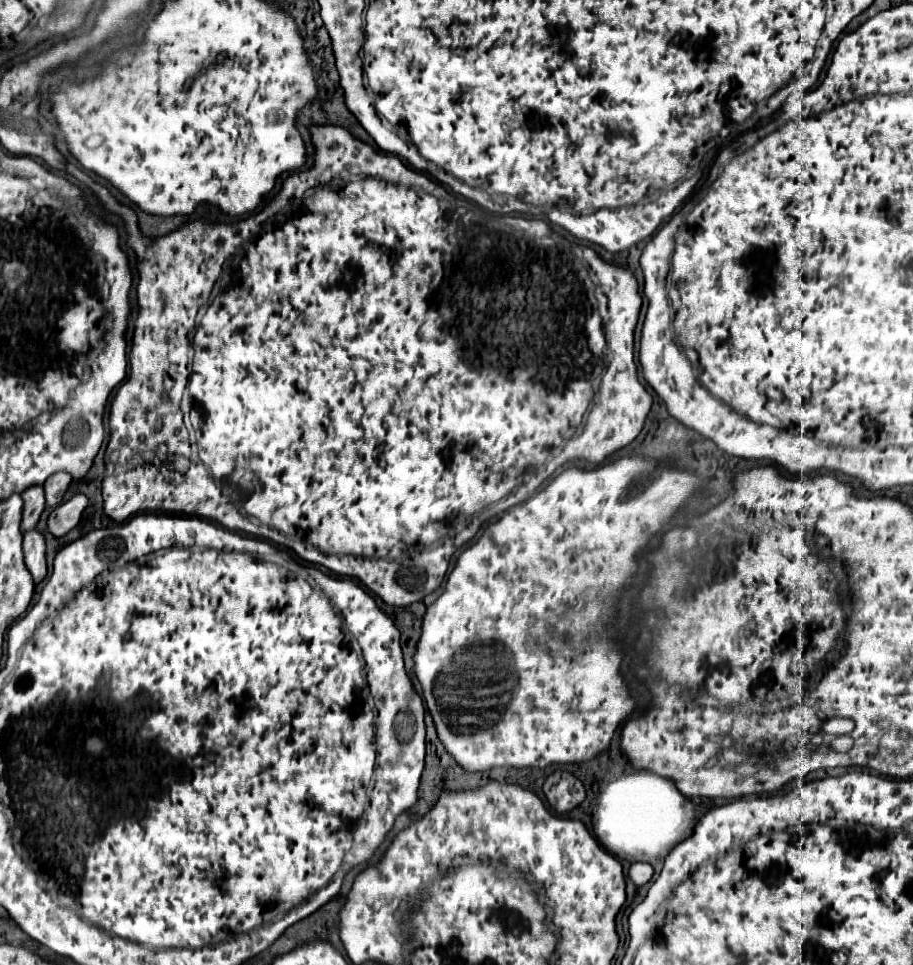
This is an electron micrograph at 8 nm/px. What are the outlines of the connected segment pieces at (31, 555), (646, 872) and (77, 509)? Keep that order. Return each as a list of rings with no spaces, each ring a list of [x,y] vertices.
[[[33,528],[31,532],[25,532],[23,538],[23,552],[25,552],[25,564],[29,568],[29,572],[33,574],[35,582],[41,582],[47,574],[47,566],[45,566],[45,536],[43,532],[39,532],[37,528]]]
[[[637,862],[637,864],[631,864],[629,868],[629,878],[633,880],[635,886],[643,886],[651,880],[653,876],[653,868],[651,864],[643,864],[643,862]]]
[[[75,494],[67,502],[59,504],[49,514],[49,532],[53,536],[65,536],[69,530],[73,530],[79,524],[87,504],[89,504],[89,498],[85,494]]]

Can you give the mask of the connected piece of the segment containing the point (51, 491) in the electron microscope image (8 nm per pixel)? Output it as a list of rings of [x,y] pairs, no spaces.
[[[55,472],[53,476],[49,476],[49,480],[43,484],[47,506],[57,506],[63,494],[67,492],[69,484],[71,484],[71,476],[67,472]]]

